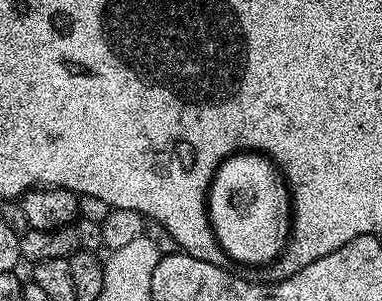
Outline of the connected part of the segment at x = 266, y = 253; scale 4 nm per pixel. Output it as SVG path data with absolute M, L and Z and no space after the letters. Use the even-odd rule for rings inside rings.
M243 157L223 166L211 198L212 236L224 254L239 263L261 267L278 258L289 225L289 209L283 186L270 165Z

